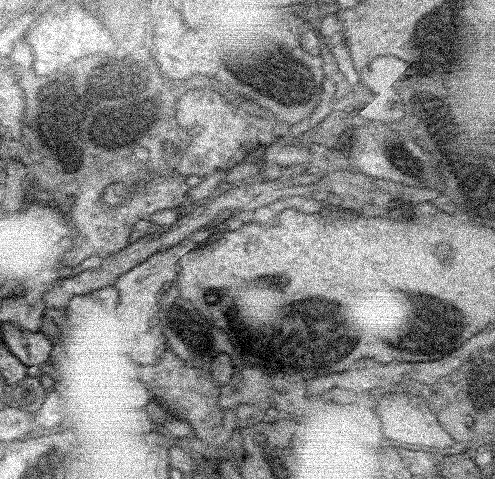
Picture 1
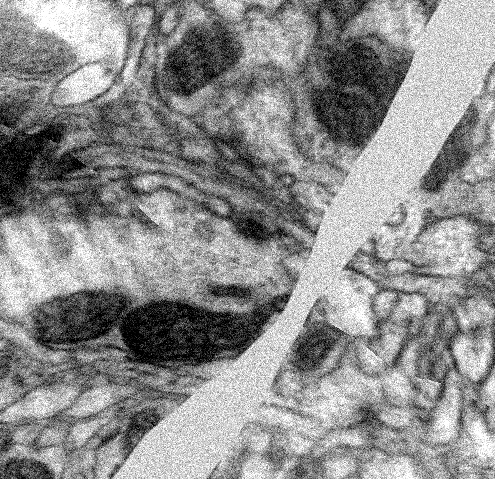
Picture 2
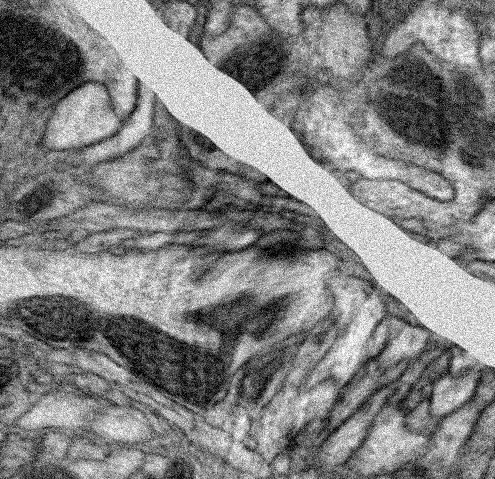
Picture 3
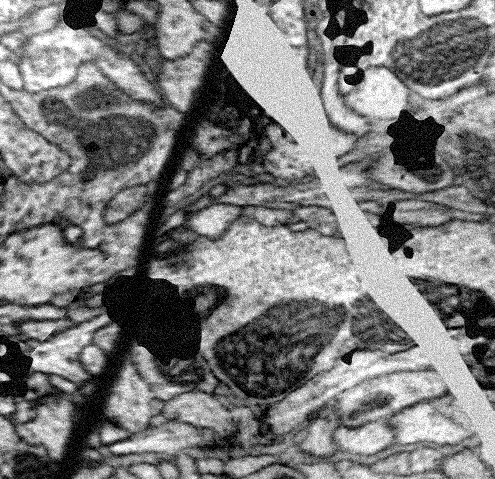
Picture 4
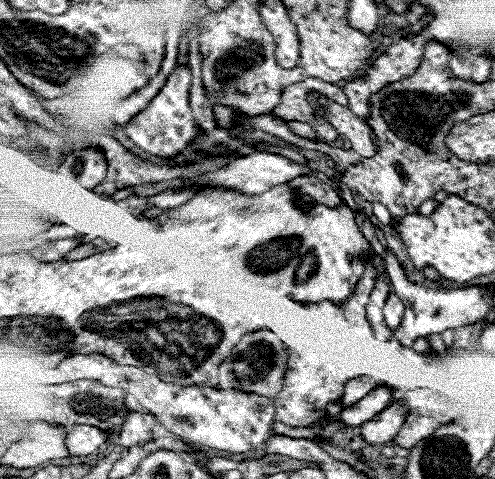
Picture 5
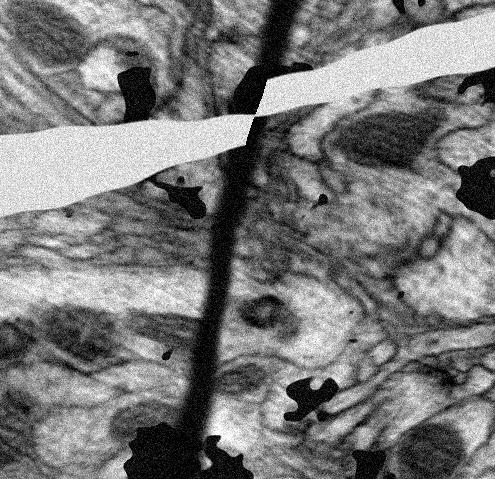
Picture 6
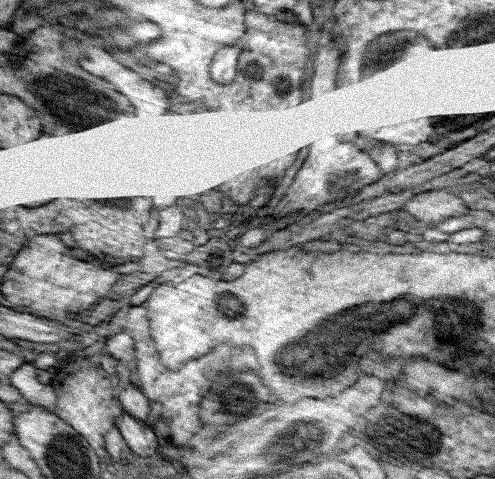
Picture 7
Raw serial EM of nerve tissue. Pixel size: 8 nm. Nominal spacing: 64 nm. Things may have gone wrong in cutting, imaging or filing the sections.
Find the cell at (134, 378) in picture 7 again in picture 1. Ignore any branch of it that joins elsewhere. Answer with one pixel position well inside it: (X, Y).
(106, 298)

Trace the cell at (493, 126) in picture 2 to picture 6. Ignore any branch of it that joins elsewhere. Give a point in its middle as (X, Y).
(477, 152)

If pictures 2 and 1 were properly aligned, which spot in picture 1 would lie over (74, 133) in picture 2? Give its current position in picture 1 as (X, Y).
(378, 157)

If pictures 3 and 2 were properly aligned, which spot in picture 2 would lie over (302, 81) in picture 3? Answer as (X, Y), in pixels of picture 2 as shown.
(246, 80)

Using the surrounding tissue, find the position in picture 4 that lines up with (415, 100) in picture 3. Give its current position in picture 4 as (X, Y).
(115, 119)

